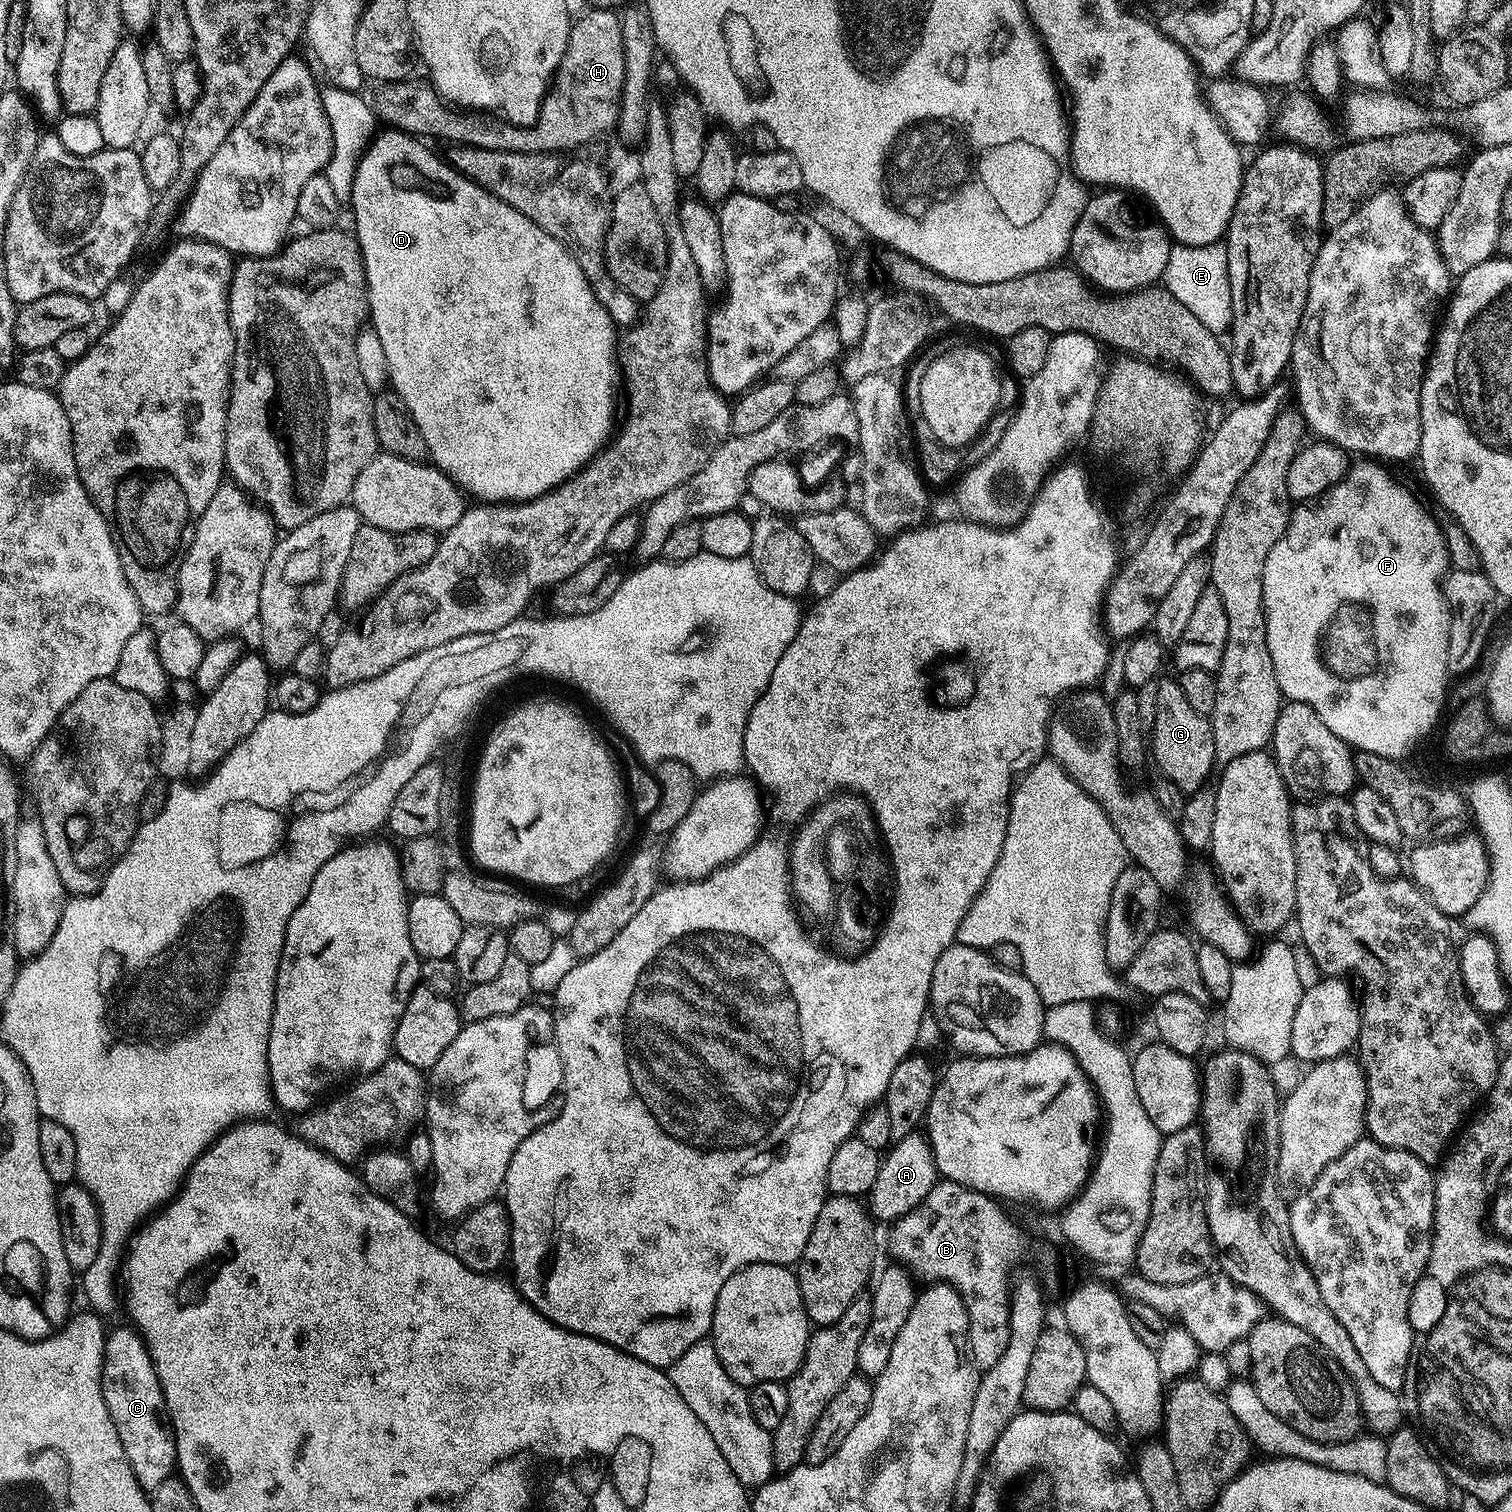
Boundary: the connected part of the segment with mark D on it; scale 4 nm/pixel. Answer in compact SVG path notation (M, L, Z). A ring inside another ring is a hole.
M380 130L371 137L370 143L361 151L360 157L356 161L356 173L352 178L350 207L352 207L352 220L356 223L354 235L360 247L362 262L364 263L364 277L368 287L370 324L371 327L375 328L378 339L381 340L382 347L386 353L388 384L391 391L399 394L402 402L406 402L414 422L418 425L418 431L422 433L422 438L426 442L427 459L443 470L469 497L477 496L475 499L480 502L519 502L538 498L551 490L551 488L556 488L557 485L570 479L575 472L579 472L608 443L613 435L614 424L612 428L612 419L615 416L617 419L618 416L618 365L616 362L618 329L612 323L610 314L606 314L606 310L602 310L602 304L598 302L598 298L594 298L594 290L586 282L586 276L582 274L582 268L578 266L578 262L574 262L574 258L565 250L562 242L558 242L558 238L550 238L550 234L546 234L546 230L542 230L542 226L534 226L534 222L530 222L530 218L526 218L526 214L518 214L518 210L514 210L514 206L502 202L502 198L498 198L493 192L482 190L482 186L470 182L470 178L466 178L461 172L455 172L448 164L447 159L440 157L439 160L424 145L427 143L423 139L414 137L409 132L399 130L384 131L388 132L381 132Z

